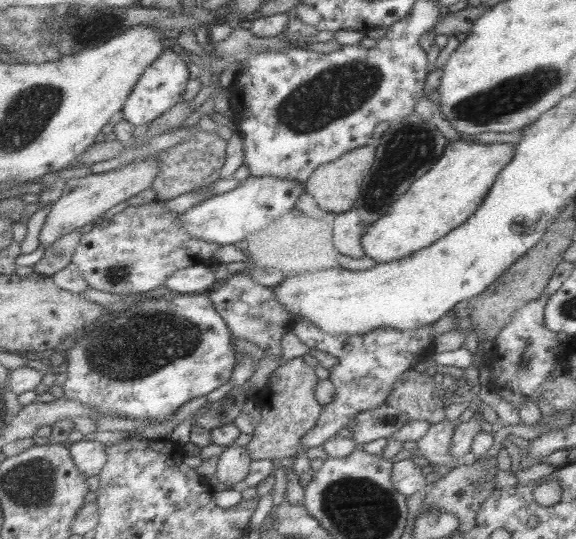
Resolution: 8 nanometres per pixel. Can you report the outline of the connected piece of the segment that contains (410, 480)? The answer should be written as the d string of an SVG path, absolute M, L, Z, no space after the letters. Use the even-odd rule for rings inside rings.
M410 458L392 462L389 481L396 494L405 497L425 489L428 483L416 465Z

